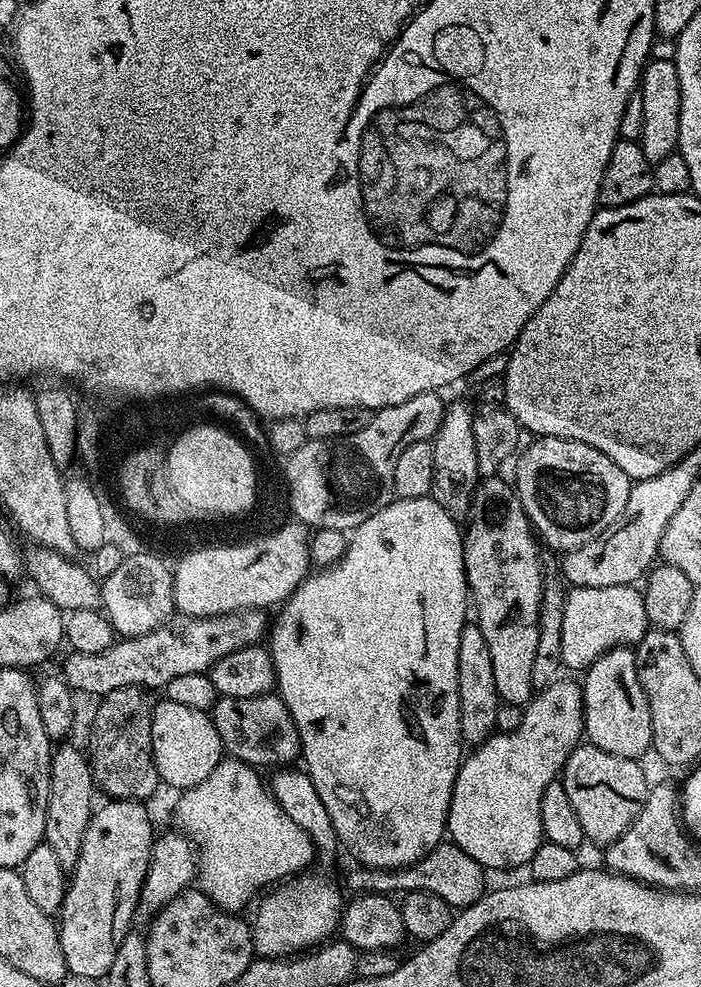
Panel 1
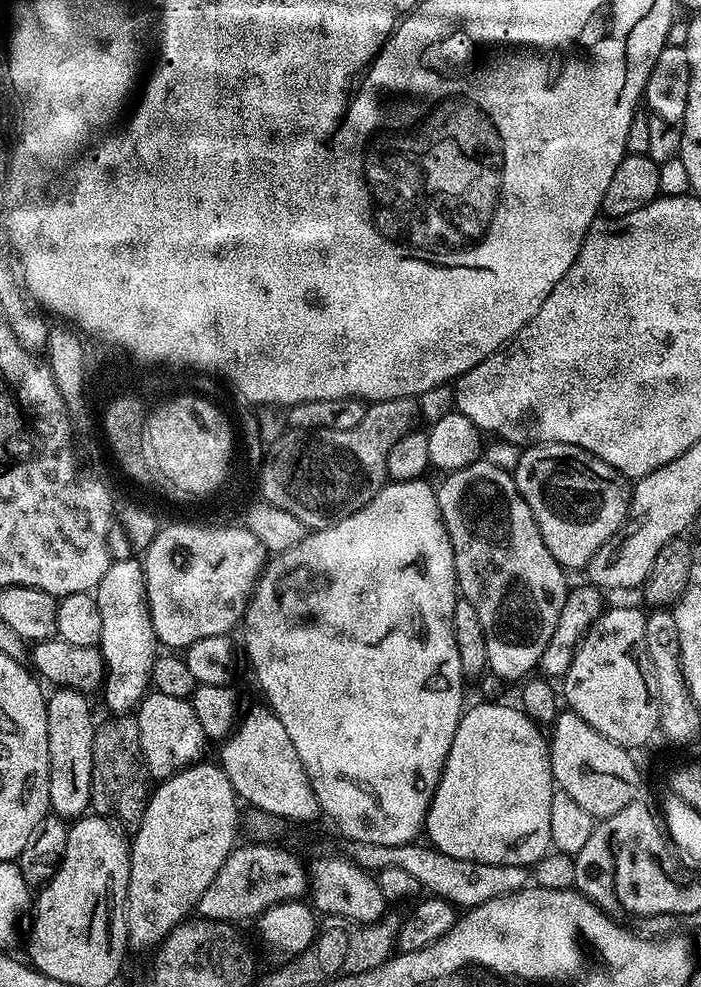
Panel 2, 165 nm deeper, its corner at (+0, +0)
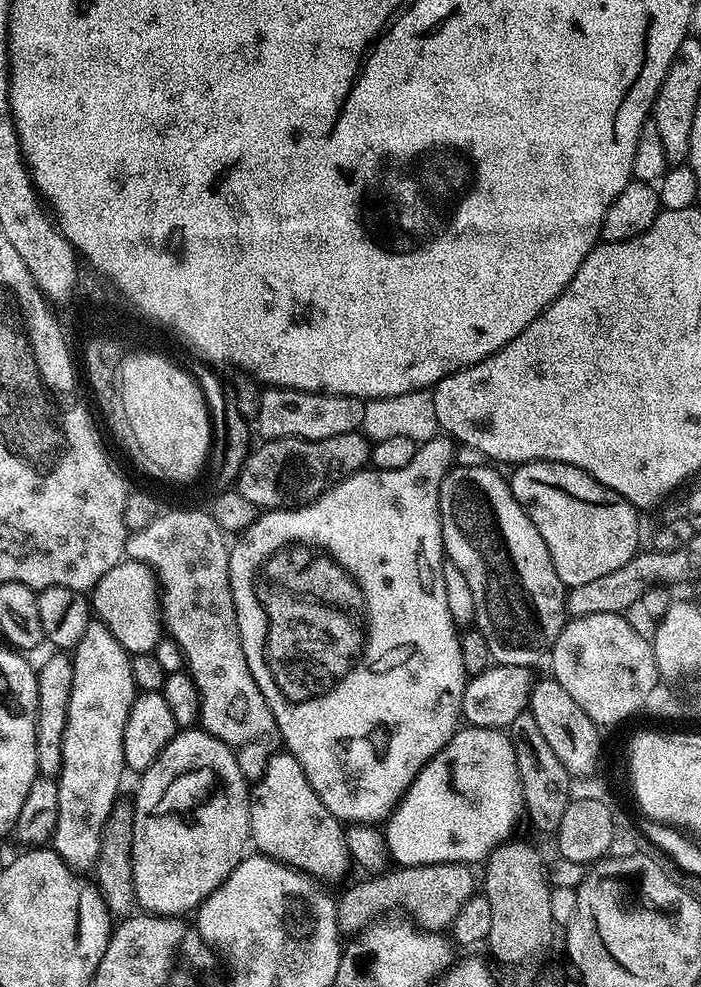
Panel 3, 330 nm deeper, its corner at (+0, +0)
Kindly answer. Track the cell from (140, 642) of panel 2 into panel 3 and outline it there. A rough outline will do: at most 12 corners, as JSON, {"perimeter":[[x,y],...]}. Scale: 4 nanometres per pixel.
{"perimeter":[[99,618],[74,682],[50,844],[100,859],[121,795],[132,656]]}

